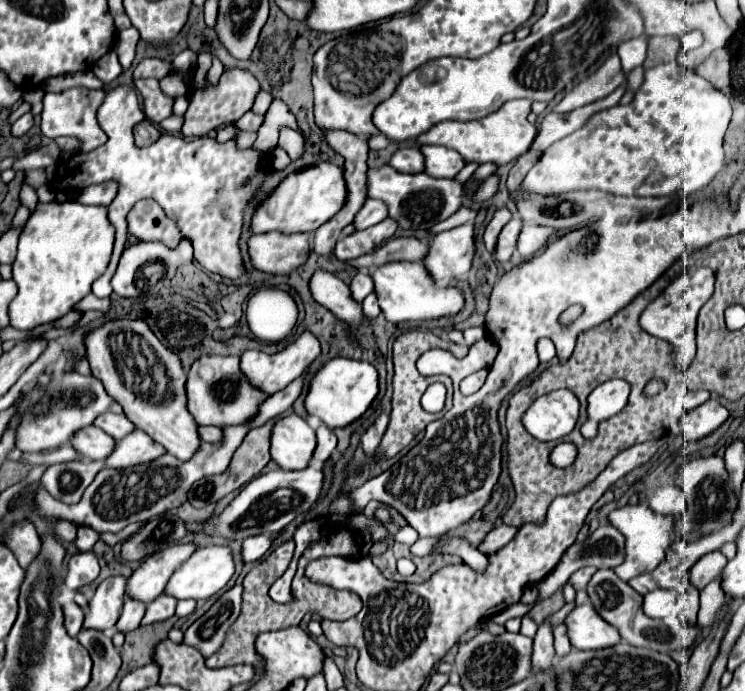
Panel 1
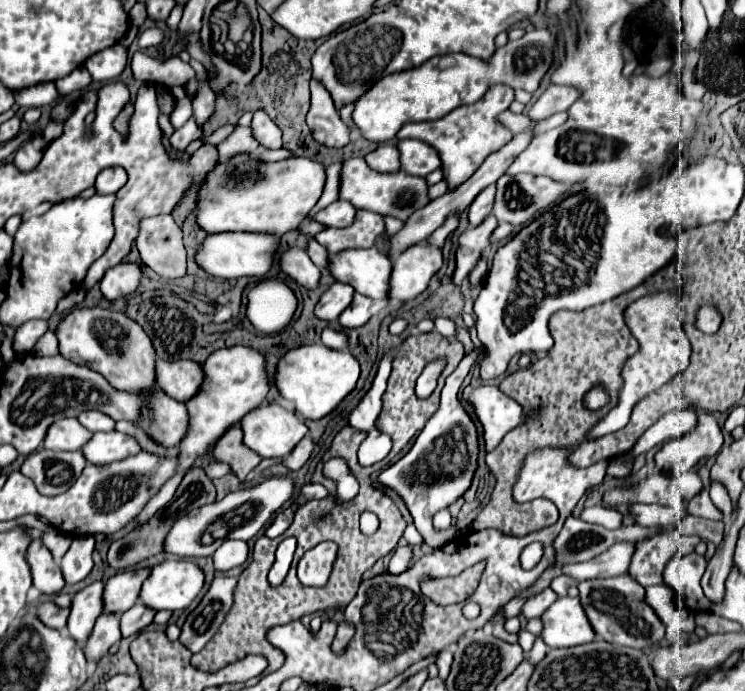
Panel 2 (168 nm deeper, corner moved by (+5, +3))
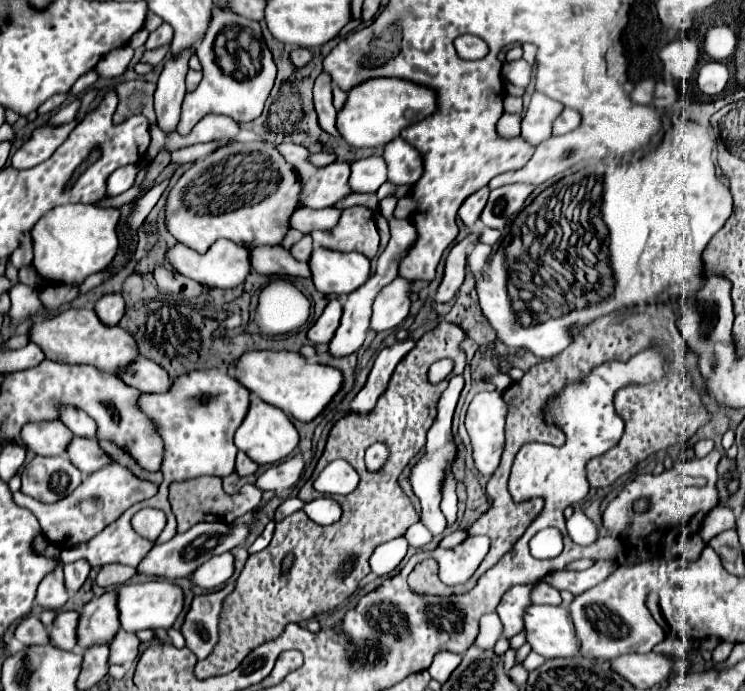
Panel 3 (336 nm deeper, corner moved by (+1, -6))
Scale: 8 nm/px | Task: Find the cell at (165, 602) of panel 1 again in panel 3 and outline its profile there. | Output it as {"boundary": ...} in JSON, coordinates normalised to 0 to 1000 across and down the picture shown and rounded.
{"boundary":[[[160,913],[154,925],[149,928],[149,945],[146,945],[146,962],[170,962],[179,959],[184,951],[187,925],[179,916]]]}

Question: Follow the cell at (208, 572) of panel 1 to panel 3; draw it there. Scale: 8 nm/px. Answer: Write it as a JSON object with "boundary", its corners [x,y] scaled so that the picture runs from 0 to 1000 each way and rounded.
{"boundary":[[[221,838],[189,847],[160,847],[154,849],[154,858],[157,858],[157,884],[160,884],[162,910],[173,916],[184,916],[189,910],[213,910],[213,907],[227,910],[235,902],[238,890],[246,884],[243,852]]]}

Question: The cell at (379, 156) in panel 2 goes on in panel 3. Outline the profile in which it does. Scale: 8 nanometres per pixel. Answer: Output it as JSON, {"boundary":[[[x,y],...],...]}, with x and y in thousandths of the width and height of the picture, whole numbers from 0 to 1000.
{"boundary":[[[493,227],[471,236],[468,274],[477,279],[503,279],[519,262],[514,227]]]}

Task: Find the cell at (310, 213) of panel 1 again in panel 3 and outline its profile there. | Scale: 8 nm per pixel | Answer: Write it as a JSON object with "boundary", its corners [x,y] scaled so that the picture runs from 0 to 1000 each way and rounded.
{"boundary":[[[307,204],[275,230],[262,233],[227,274],[221,297],[221,331],[248,357],[272,366],[291,346],[307,346],[326,357],[374,355],[388,334],[385,317],[401,297],[401,256],[396,245],[380,230],[380,224],[361,207],[345,204]]]}

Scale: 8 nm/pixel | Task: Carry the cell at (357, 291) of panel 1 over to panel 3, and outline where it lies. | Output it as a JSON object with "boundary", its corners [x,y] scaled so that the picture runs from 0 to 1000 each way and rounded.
{"boundary":[[[452,433],[442,436],[434,456],[426,462],[426,467],[412,479],[412,488],[417,496],[442,496],[455,473],[458,462],[458,438]]]}

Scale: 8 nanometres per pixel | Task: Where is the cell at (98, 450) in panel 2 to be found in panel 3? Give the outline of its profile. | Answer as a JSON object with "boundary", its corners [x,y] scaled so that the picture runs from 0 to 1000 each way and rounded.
{"boundary":[[[98,632],[95,641],[90,644],[90,661],[111,687],[122,687],[130,679],[146,673],[149,667],[144,658],[130,644],[130,635],[117,635],[117,632]]]}

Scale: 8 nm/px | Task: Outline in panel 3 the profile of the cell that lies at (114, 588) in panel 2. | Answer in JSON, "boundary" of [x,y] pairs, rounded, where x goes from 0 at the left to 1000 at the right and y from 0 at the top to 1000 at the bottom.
{"boundary":[[[144,855],[136,864],[122,867],[106,884],[103,902],[103,936],[119,939],[125,933],[146,931],[160,913],[160,884],[154,884],[154,855]]]}

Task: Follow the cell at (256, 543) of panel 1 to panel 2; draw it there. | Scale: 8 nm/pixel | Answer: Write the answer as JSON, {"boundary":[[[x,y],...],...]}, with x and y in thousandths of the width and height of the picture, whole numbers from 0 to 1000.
{"boundary":[[[305,781],[299,790],[286,802],[289,810],[289,825],[302,828],[315,819],[323,819],[334,805],[334,790],[326,781]]]}

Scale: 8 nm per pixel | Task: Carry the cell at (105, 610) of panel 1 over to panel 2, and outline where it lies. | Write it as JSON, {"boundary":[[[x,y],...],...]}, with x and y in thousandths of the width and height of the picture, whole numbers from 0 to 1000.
{"boundary":[[[136,839],[136,842],[119,845],[117,851],[111,851],[109,857],[103,857],[98,863],[95,889],[93,889],[93,900],[90,900],[90,915],[109,938],[114,936],[119,920],[122,920],[128,897],[141,883],[138,854],[141,854],[141,842]]]}

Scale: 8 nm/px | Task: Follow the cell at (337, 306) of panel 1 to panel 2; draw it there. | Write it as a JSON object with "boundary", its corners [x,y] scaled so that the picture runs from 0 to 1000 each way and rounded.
{"boundary":[[[391,359],[377,370],[377,388],[412,420],[423,420],[431,405],[428,388],[417,379],[415,368],[404,359]]]}

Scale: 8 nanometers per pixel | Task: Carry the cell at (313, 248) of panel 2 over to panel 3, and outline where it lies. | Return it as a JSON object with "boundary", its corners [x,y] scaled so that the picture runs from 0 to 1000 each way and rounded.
{"boundary":[[[409,340],[404,349],[399,349],[399,352],[388,360],[388,366],[391,366],[399,378],[412,378],[412,369],[417,369],[417,360],[420,360],[417,343]]]}

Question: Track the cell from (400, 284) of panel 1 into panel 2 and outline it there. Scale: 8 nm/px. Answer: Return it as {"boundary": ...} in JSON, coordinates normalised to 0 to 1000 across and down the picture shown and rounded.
{"boundary":[[[490,359],[490,362],[463,362],[460,368],[444,370],[444,394],[455,408],[471,411],[482,425],[495,428],[501,434],[522,434],[522,417],[525,417],[525,394],[528,394],[528,376],[519,368],[506,365],[506,359]]]}

